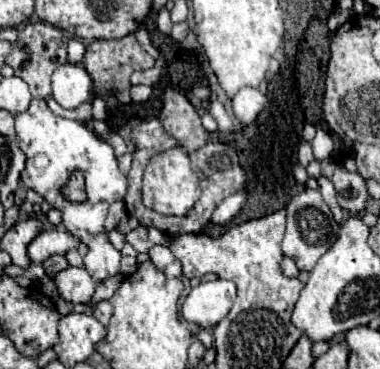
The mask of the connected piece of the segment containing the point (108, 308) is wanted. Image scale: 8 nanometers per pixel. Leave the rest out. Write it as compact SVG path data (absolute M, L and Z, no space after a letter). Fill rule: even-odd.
M107 300L97 302L97 304L95 304L93 314L95 314L95 318L97 318L103 326L107 326L107 324L109 324L109 320L111 320L111 316L113 316L113 306L111 306Z

